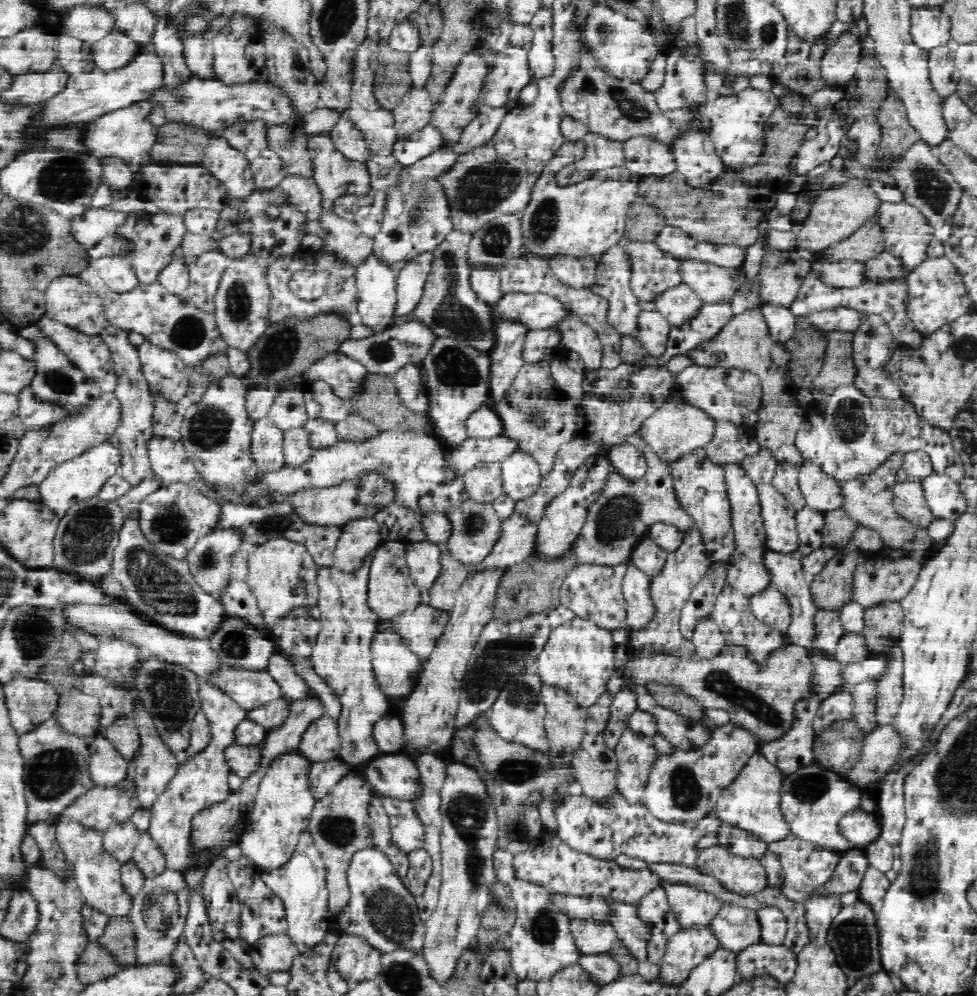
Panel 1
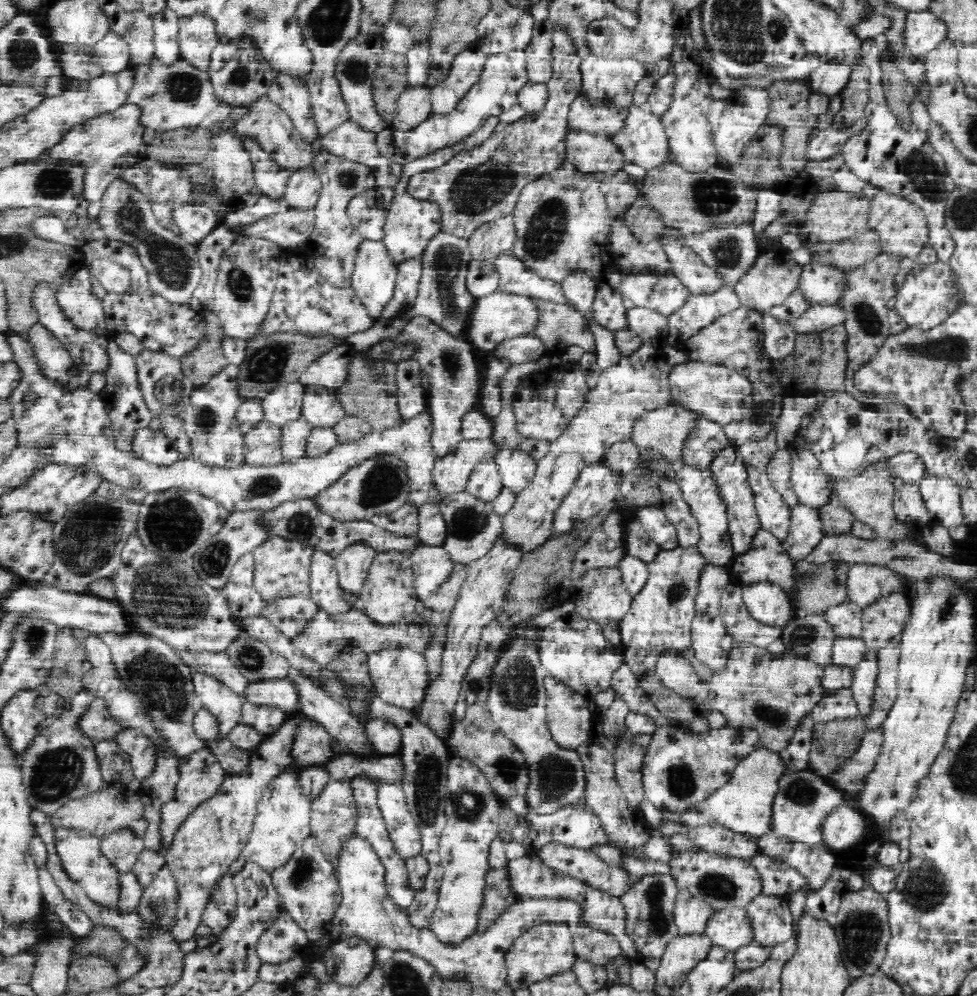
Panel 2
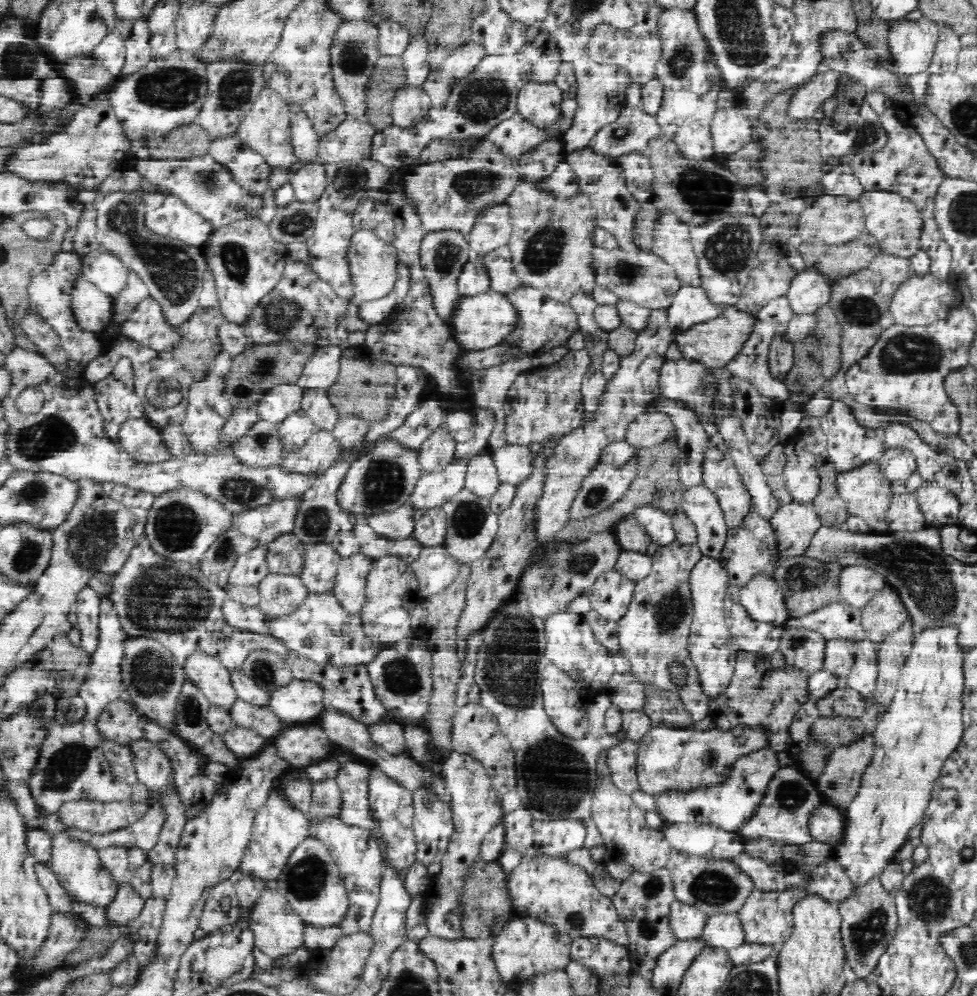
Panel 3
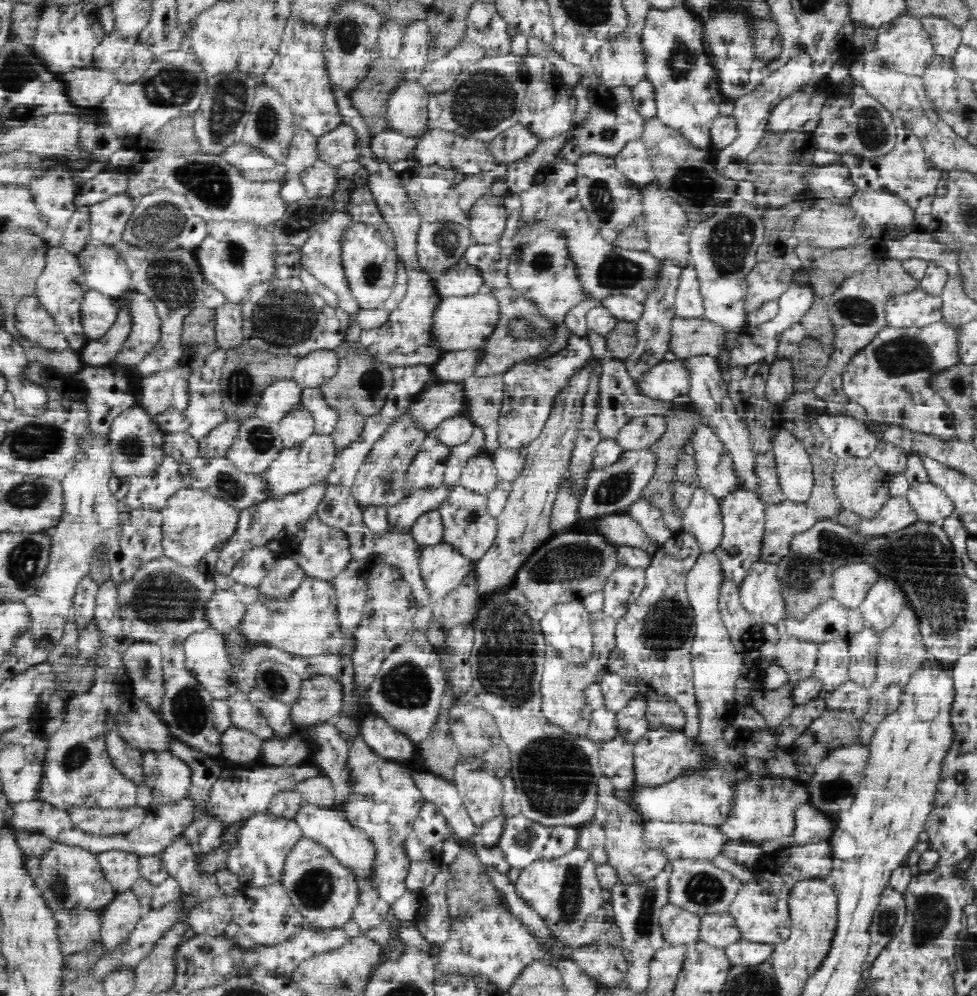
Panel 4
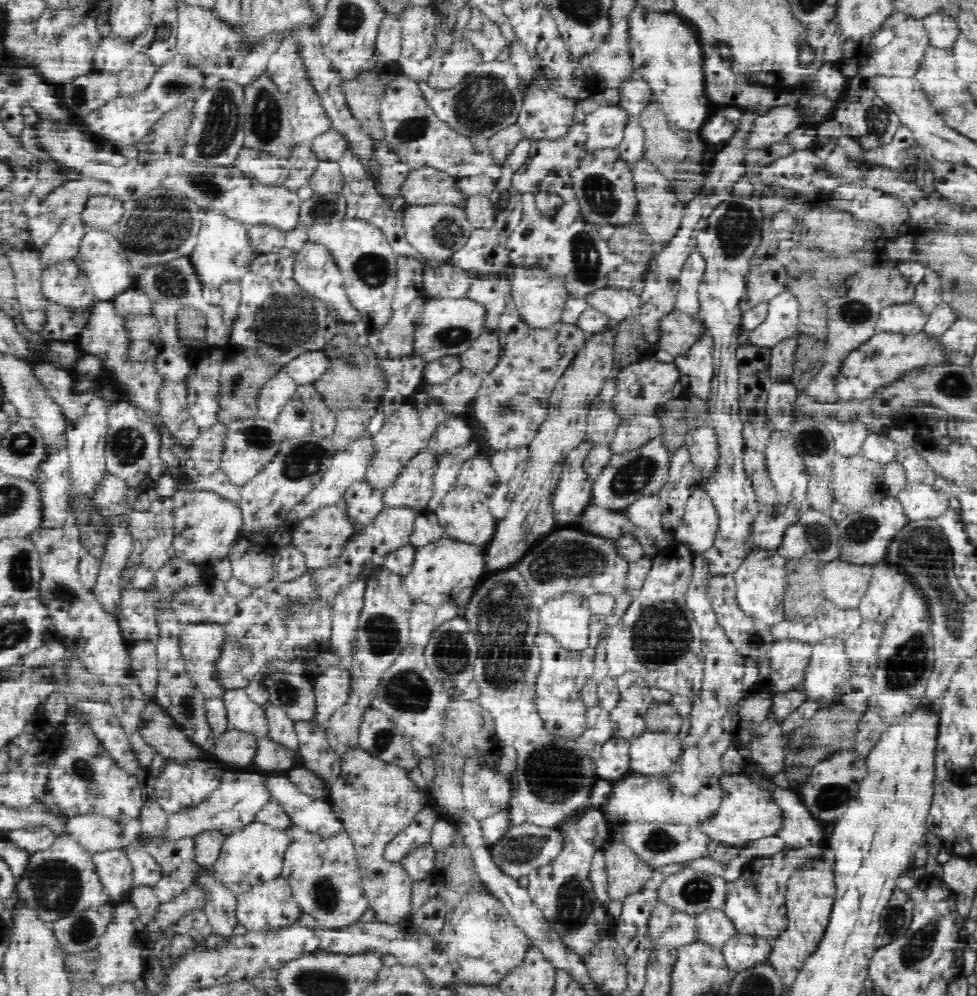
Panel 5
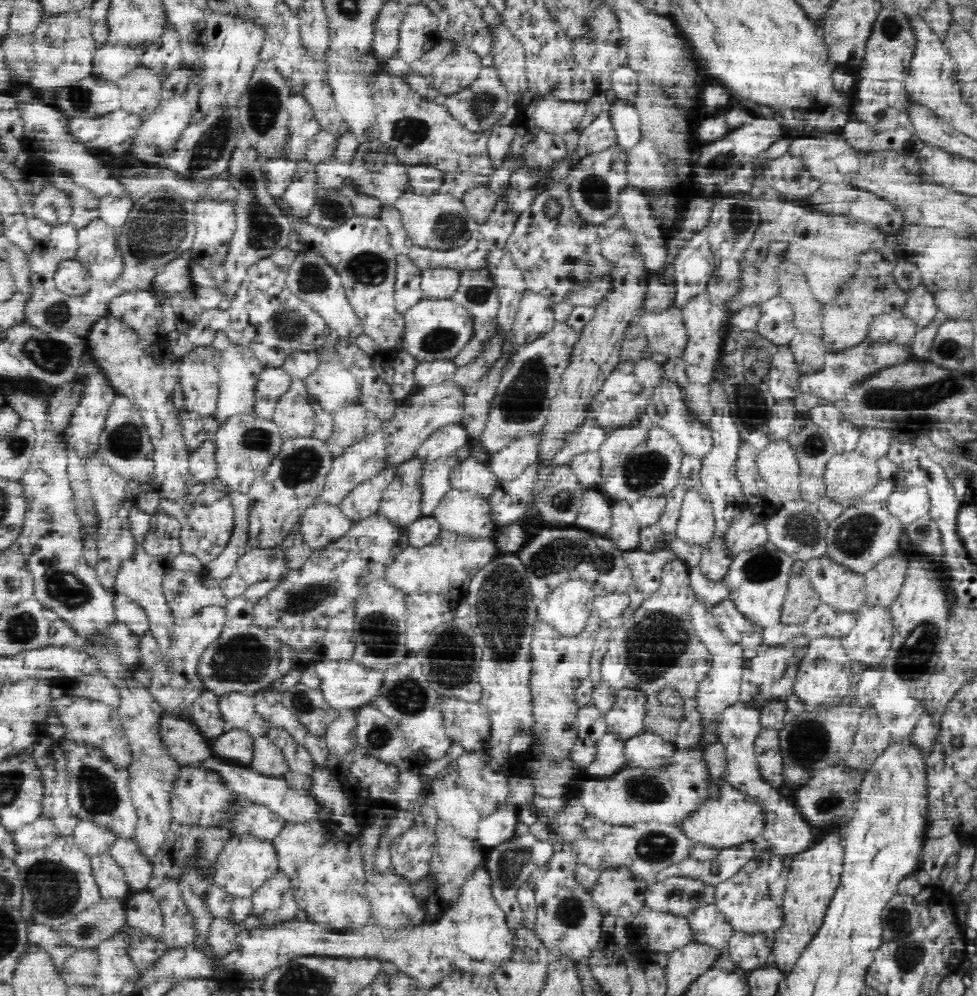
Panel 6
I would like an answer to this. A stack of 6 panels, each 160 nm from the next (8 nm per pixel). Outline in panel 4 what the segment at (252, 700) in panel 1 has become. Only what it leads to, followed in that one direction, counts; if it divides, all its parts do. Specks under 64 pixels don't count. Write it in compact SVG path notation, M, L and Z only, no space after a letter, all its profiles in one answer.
M316 675L303 679L300 700L290 706L292 722L296 726L331 722L342 712L345 688L333 676Z

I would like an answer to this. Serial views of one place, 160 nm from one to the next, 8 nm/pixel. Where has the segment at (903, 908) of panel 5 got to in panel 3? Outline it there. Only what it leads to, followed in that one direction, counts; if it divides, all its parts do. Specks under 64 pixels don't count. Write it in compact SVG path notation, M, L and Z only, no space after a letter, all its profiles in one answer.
M879 878L872 879L865 887L858 888L842 901L838 910L841 915L841 940L847 970L852 978L866 978L872 974L899 926L894 892L886 890Z

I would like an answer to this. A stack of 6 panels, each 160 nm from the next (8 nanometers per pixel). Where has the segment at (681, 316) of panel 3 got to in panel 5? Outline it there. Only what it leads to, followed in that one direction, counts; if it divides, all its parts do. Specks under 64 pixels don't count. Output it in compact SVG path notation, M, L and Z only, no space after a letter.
M693 248L686 257L678 277L678 293L675 298L675 309L691 316L699 312L699 290L706 272L706 259Z

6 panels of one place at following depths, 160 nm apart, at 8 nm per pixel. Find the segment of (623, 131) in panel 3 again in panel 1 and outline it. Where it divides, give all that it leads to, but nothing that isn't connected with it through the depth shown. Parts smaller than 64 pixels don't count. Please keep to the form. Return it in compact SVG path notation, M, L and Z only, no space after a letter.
M637 134L623 140L625 166L634 174L666 176L677 170L671 145L652 135Z

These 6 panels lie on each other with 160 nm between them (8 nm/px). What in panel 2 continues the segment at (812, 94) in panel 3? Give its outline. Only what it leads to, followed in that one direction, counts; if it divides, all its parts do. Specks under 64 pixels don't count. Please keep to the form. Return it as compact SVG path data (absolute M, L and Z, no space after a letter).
M833 62L821 63L810 76L807 77L807 85L814 94L824 94L831 98L846 86L851 69Z

